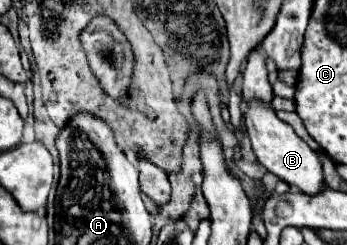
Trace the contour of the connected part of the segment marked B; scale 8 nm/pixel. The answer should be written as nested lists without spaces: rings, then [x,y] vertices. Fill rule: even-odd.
[[[253,99],[247,103],[247,113],[245,113],[245,125],[247,125],[247,135],[253,143],[253,151],[259,159],[259,163],[273,175],[277,175],[281,181],[285,181],[289,187],[299,189],[305,195],[317,195],[325,189],[325,179],[323,179],[323,165],[319,155],[301,139],[295,135],[295,131],[283,123],[273,109],[265,107],[261,101]]]

